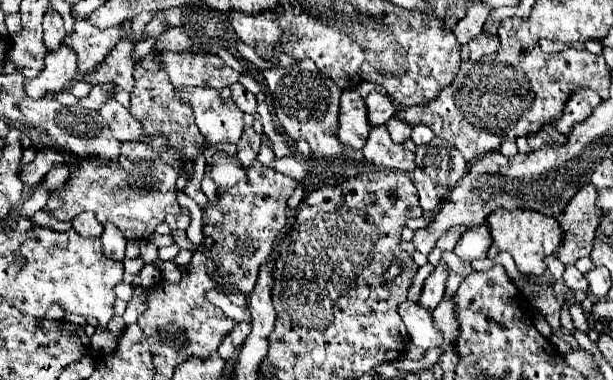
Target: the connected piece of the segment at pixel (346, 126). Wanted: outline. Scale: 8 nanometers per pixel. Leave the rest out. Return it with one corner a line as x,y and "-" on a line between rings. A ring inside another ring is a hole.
344,90
340,98
340,116
338,116
338,140
344,146
360,150
368,138
368,120
366,104
356,90

